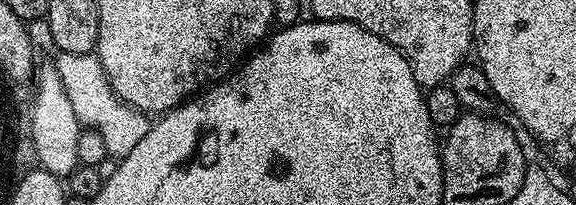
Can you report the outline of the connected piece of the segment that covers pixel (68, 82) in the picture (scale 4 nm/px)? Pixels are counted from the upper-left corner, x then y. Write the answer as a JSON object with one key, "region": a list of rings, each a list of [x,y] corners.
{"region":[[[94,53],[59,54],[54,65],[60,74],[61,84],[68,94],[76,118],[86,129],[95,130],[105,142],[108,155],[122,156],[133,152],[137,140],[149,132],[152,119],[141,110],[135,110],[127,102],[122,102],[113,92],[109,80],[105,76],[103,66]]]}

